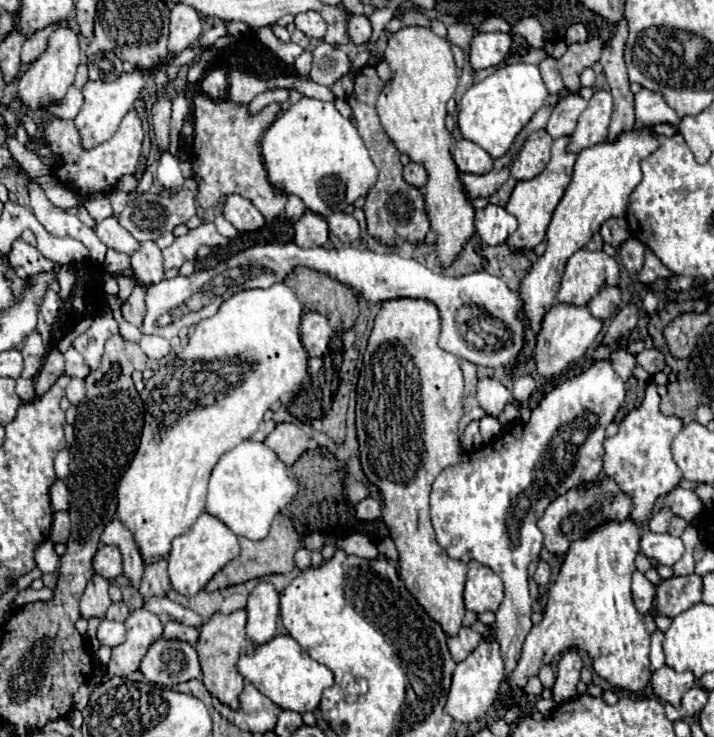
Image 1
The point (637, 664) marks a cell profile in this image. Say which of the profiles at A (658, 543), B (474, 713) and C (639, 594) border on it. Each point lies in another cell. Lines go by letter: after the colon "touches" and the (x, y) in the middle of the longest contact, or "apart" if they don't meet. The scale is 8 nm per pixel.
A: touches (639, 541)
B: touches (497, 690)
C: touches (631, 595)

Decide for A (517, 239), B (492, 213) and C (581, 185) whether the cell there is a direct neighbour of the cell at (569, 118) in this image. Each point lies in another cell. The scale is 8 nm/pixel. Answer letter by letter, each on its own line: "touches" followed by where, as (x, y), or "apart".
A: touches (561, 135)
B: apart
C: apart

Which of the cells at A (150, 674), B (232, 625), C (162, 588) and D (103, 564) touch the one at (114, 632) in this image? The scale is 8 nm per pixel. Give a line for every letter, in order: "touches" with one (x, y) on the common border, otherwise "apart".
A: apart
B: apart
C: apart
D: apart

